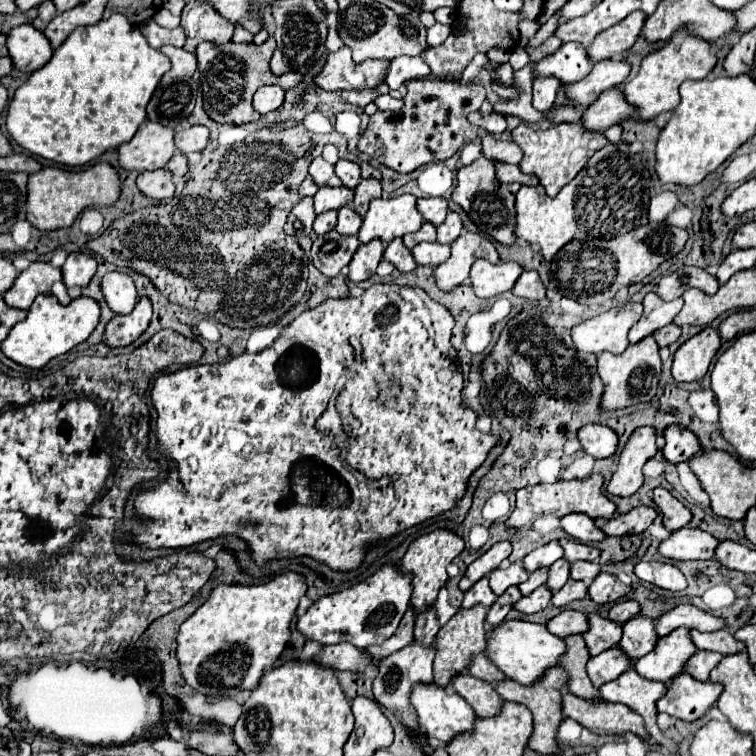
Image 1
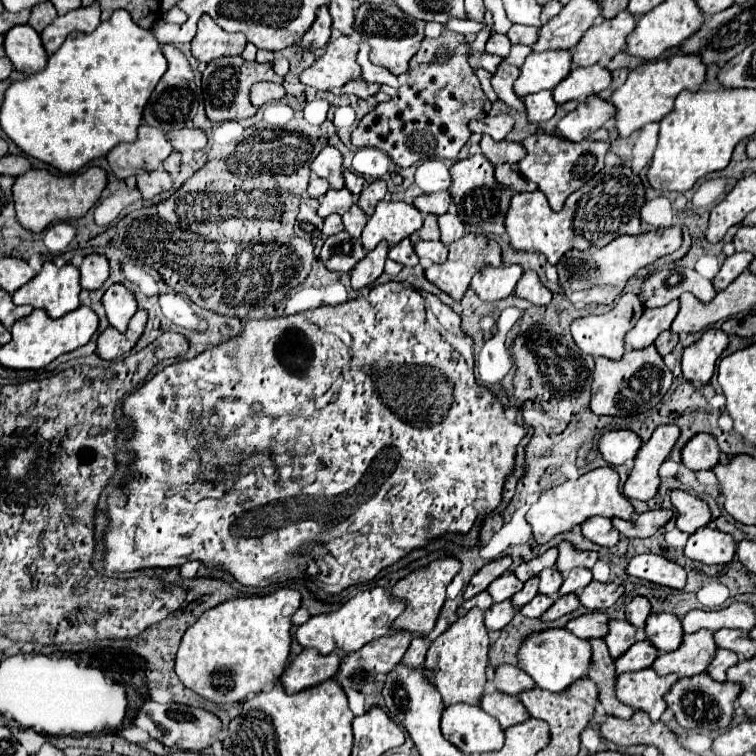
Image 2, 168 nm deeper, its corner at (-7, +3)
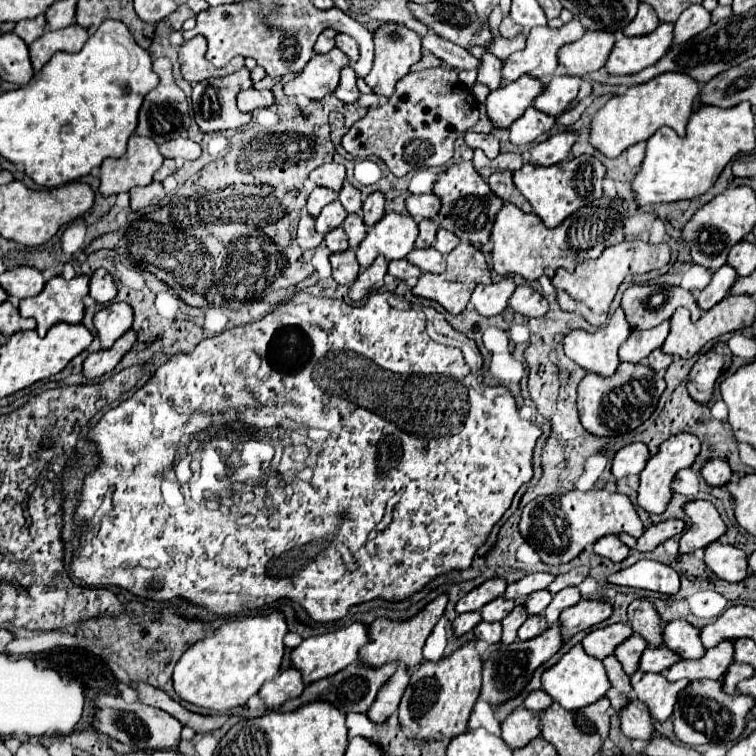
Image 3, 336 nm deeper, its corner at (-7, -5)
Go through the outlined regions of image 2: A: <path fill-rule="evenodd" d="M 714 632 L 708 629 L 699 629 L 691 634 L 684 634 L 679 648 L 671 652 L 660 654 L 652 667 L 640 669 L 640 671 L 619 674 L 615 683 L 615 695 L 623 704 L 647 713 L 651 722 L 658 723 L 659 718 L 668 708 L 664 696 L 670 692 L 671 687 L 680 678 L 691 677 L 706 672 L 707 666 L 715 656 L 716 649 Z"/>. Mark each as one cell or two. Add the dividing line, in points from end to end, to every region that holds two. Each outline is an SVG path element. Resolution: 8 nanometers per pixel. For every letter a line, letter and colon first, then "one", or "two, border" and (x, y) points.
A: two, border (651, 668), (660, 675), (673, 673), (680, 677)

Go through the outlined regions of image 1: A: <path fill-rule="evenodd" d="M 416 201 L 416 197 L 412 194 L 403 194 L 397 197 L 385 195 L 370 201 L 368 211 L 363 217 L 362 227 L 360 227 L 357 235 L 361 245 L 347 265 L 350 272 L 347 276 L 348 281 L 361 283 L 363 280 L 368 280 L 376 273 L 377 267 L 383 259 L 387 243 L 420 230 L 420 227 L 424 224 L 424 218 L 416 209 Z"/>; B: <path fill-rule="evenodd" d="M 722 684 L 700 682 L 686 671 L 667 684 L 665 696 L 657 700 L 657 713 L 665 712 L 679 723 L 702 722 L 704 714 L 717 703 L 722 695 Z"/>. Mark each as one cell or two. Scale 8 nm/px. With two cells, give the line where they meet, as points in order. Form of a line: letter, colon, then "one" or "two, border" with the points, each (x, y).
A: two, border (386, 243), (376, 238), (361, 244)
B: one

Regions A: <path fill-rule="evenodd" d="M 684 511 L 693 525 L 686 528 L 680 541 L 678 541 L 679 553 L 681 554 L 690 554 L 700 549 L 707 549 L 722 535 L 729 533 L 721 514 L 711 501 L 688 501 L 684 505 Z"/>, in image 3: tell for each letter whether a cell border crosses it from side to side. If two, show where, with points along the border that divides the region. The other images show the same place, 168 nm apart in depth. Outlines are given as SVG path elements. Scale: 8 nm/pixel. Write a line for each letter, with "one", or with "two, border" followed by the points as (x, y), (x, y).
A: one

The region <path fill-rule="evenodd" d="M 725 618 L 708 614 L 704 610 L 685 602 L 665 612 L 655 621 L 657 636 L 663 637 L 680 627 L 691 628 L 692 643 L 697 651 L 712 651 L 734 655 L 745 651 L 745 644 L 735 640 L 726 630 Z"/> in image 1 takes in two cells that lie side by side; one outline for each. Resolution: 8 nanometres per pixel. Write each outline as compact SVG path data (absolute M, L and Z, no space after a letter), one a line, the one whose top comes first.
M688 602L681 603L673 610L665 612L658 621L655 621L655 629L659 637L667 636L680 627L707 633L726 629L726 625L727 622L722 616L708 614Z
M691 629L691 637L697 651L719 652L724 656L745 651L745 644L735 640L734 636L726 629L707 633Z

